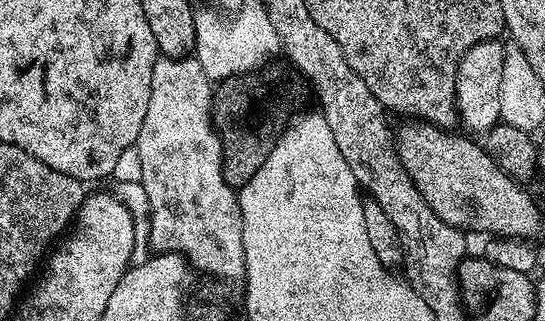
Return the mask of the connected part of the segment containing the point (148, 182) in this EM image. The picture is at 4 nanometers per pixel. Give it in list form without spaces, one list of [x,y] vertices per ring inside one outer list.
[[[160,55],[155,60],[153,67],[153,87],[149,95],[149,111],[145,111],[145,123],[141,123],[141,135],[135,141],[134,156],[139,156],[139,169],[143,172],[141,182],[144,185],[145,194],[149,197],[151,208],[151,226],[147,241],[150,248],[156,254],[181,253],[187,258],[192,270],[208,273],[211,277],[220,277],[223,281],[242,282],[245,277],[245,247],[243,246],[243,224],[241,223],[241,207],[239,206],[239,194],[225,183],[223,174],[223,144],[219,142],[219,134],[216,133],[214,125],[211,124],[211,90],[213,83],[205,75],[205,67],[194,55],[190,57],[165,57]]]

